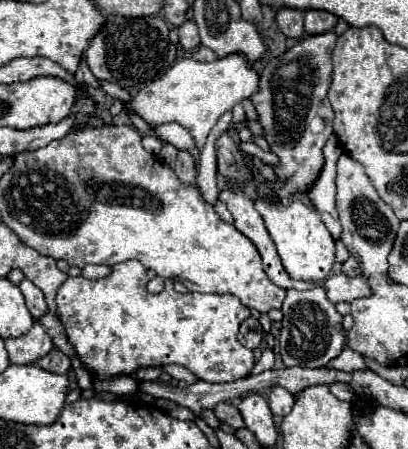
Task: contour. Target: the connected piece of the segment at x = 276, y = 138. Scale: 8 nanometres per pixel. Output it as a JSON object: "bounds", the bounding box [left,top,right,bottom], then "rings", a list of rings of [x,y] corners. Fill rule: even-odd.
{"bounds":[249,31,335,201],"rings":[[[329,31],[325,35],[303,37],[295,47],[267,63],[259,79],[259,91],[249,97],[261,119],[259,123],[263,127],[263,137],[269,143],[269,151],[279,157],[279,165],[273,167],[277,179],[265,179],[259,185],[259,199],[283,201],[291,199],[297,193],[307,195],[323,169],[323,147],[329,135],[333,133],[333,109],[329,103],[329,87],[333,73],[331,51],[335,47],[335,41],[335,31]],[[313,117],[323,119],[325,129],[321,133],[313,133],[309,129]]]}

